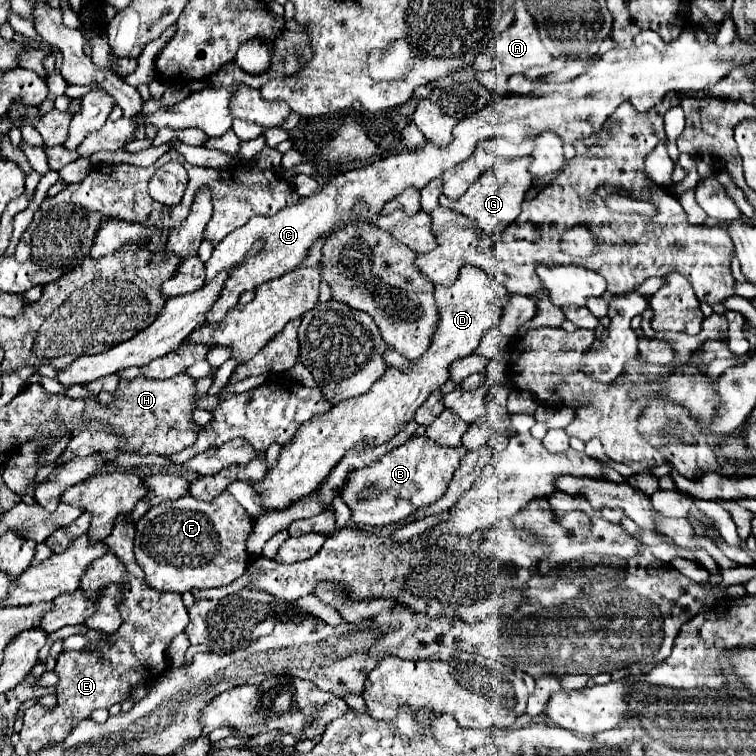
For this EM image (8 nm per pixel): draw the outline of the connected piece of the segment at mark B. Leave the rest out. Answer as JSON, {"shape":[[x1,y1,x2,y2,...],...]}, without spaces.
{"shape":[[413,435,407,443,391,449,371,465,351,471,345,487,339,491,339,497,351,509,351,521,359,527,383,527,397,523,409,517,415,509,425,507,425,503,429,505,437,501,445,493,445,487,465,453,467,451,463,447,449,449,433,443,433,439,425,435]]}

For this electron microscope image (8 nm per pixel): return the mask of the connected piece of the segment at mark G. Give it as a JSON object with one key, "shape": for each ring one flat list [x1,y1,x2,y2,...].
{"shape":[[531,157,495,163,465,191,465,195,461,199,449,201,441,195,439,205,473,219,477,235,481,235,481,237,503,233,507,227,511,227,517,221,517,215,521,213,521,203,525,199,525,193,531,187,533,177,529,175,529,161,531,161]]}

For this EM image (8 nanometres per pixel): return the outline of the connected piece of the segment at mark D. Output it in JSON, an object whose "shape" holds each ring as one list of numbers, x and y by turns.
{"shape":[[469,265,459,269,459,277,451,287,435,285,439,321,429,349,419,359,409,361,409,367,405,371,397,367,387,367,385,375,369,389,369,393,353,399,343,399,333,405,325,415,319,415,301,425,291,443,281,447,275,467,269,469,261,481,249,483,261,495,263,511,283,511,295,501,311,495,325,481,339,459,351,447,355,447,355,443,365,441,369,443,369,447,377,447,399,433,405,423,413,419,417,407,449,379,449,365,471,355,481,343,483,335,499,323,501,311,507,301,507,291,501,289,501,285,493,277]]}

